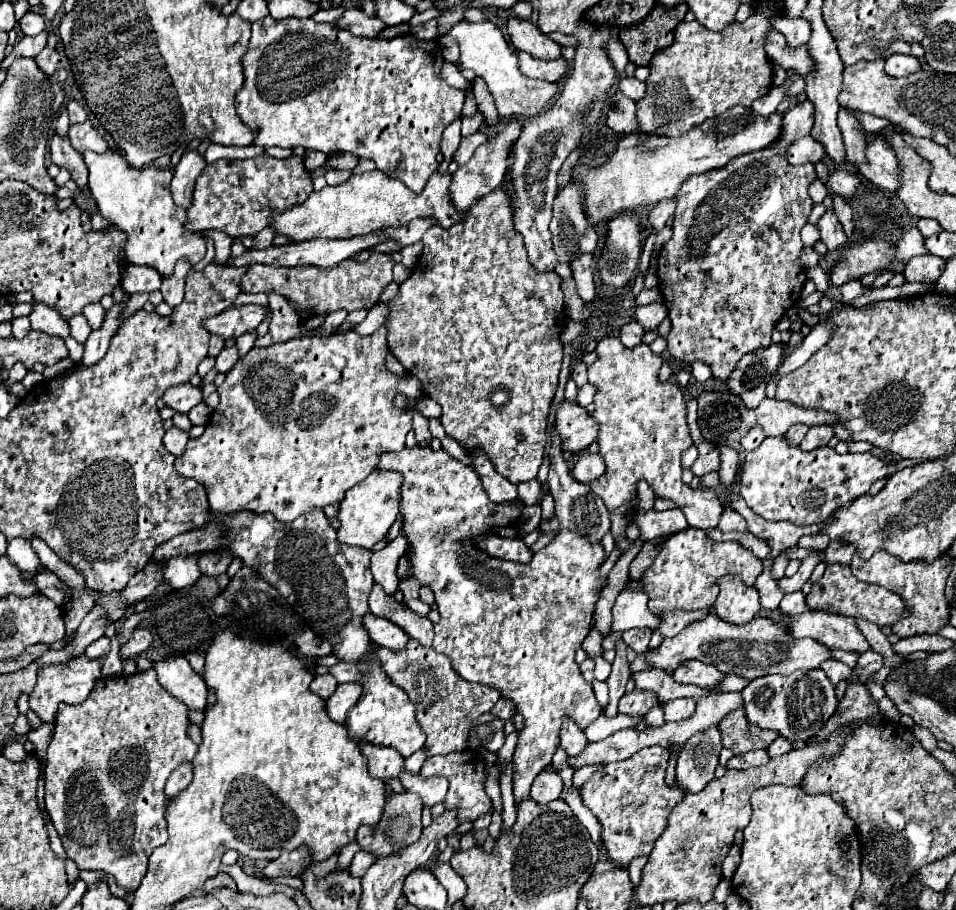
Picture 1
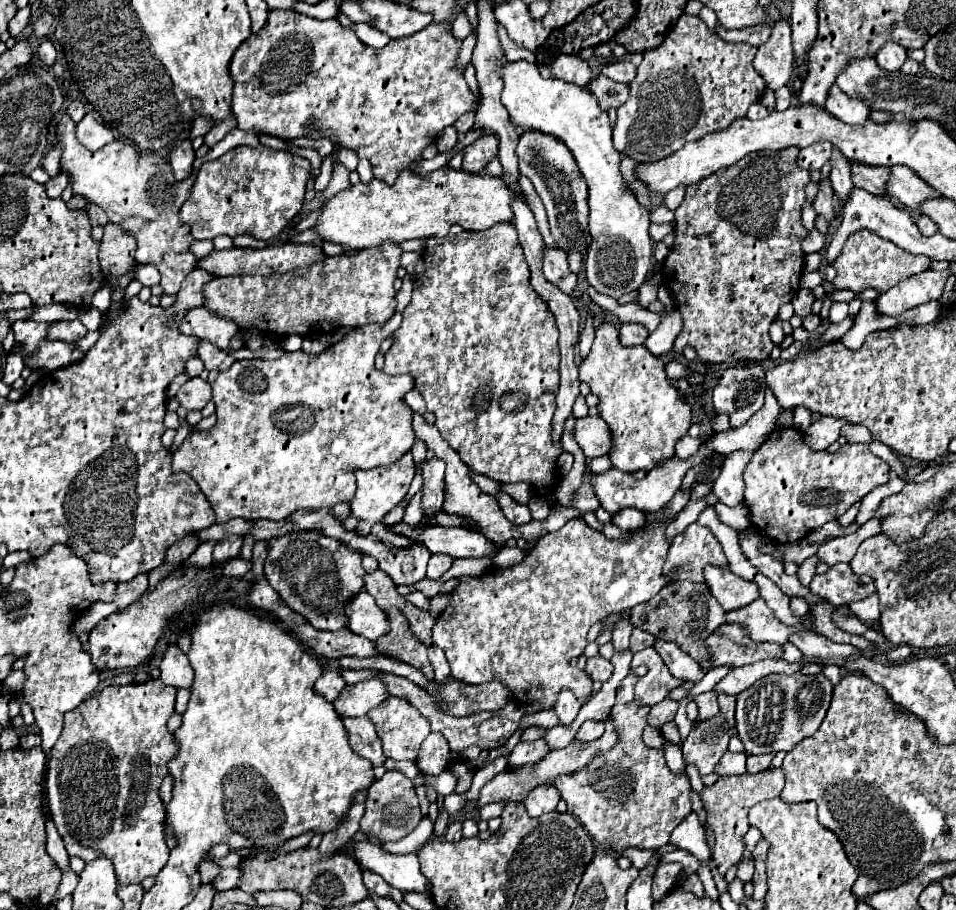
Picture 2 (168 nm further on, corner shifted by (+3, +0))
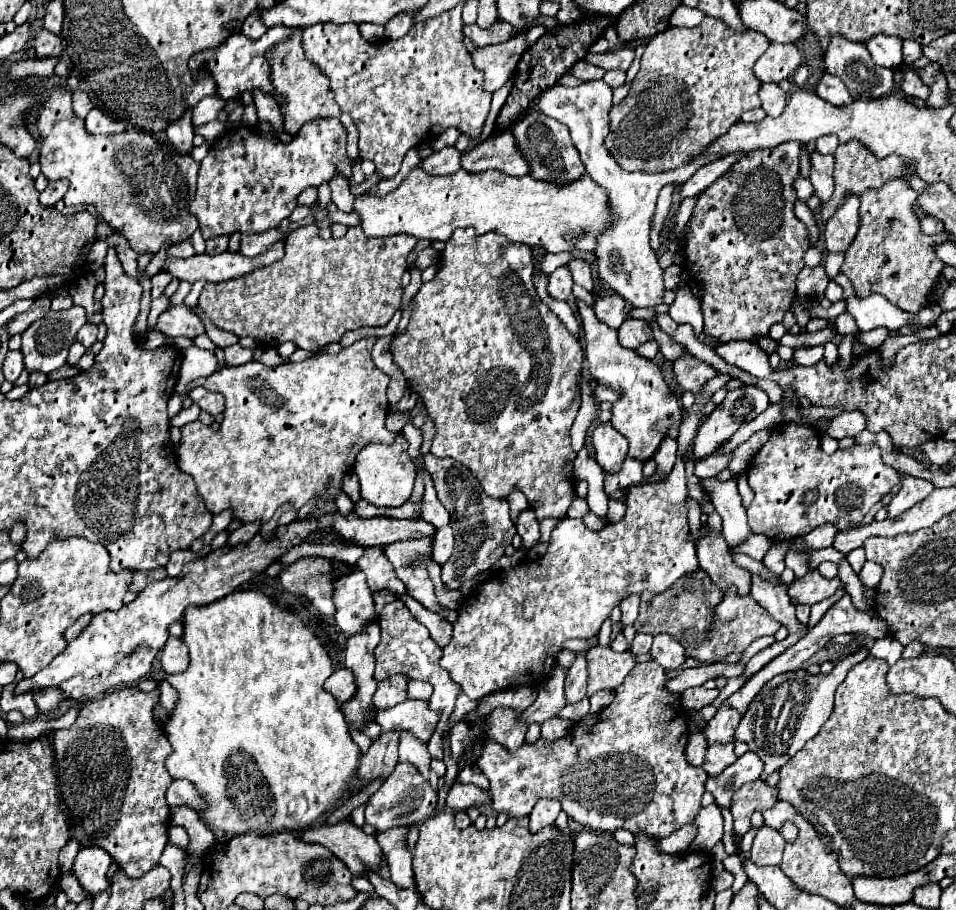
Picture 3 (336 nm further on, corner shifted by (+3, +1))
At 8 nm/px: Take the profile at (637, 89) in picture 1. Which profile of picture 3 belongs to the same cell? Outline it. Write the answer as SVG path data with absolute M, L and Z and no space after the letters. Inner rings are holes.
M625 47L625 49L619 49L619 51L611 51L611 53L587 53L585 61L609 71L609 69L621 69L621 71L627 71L629 65L633 63L635 59L635 53L631 47Z

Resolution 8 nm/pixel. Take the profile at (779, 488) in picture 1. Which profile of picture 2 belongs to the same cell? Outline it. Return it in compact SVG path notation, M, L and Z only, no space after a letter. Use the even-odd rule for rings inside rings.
M779 426L767 436L763 446L755 450L751 462L747 464L745 502L749 506L753 526L757 526L759 532L773 538L777 544L787 544L805 538L811 530L821 528L831 520L837 520L855 502L863 500L873 488L887 484L887 480L889 480L889 466L879 456L875 456L865 444L847 442L835 454L829 454L827 450L817 452L803 442L803 434L797 428Z

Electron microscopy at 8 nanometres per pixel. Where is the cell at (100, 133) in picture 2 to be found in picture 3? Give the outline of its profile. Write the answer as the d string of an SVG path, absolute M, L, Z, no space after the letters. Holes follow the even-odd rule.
M91 109L91 113L85 117L85 129L91 135L111 135L125 131L125 123L107 117L101 109Z

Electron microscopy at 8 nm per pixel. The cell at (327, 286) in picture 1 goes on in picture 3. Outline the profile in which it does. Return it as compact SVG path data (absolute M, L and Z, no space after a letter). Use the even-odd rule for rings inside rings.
M309 223L289 233L285 239L285 257L275 265L257 269L239 281L207 283L201 291L199 307L223 331L231 331L239 337L257 337L267 347L279 347L281 343L291 341L301 349L313 351L339 341L345 331L389 323L401 303L401 275L407 269L405 259L415 243L415 237L367 237L363 229L355 227L349 227L347 235L341 239L325 241L319 237L319 227Z

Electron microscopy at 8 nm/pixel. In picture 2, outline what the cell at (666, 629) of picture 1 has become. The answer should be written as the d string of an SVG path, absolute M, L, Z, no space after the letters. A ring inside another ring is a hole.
M683 580L669 584L655 598L651 598L651 602L643 602L631 608L631 624L635 628L641 628L653 634L655 638L677 642L683 652L687 652L693 646L705 646L705 638L709 638L723 622L725 610L713 598L705 582Z

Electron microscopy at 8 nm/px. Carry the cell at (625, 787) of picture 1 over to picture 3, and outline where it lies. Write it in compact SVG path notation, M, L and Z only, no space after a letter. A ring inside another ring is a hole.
M649 661L649 663L637 663L631 673L625 677L625 681L615 689L615 699L609 707L605 707L595 725L591 729L587 727L573 727L565 737L561 739L555 739L555 741L545 741L545 739L539 739L535 745L521 745L521 749L517 749L513 755L509 755L501 745L497 743L491 743L489 739L485 739L485 751L483 755L477 759L477 767L485 773L485 777L489 779L491 783L491 807L495 813L507 813L509 817L523 817L523 815L529 815L533 805L543 799L543 797L549 797L549 799L557 799L561 801L563 809L567 811L567 815L577 821L579 825L591 829L591 831L605 831L605 833L615 833L617 829L625 829L633 835L637 833L645 833L653 839L663 839L663 837L669 837L673 831L681 829L683 825L689 825L699 809L701 809L701 797L703 797L703 791L705 791L705 781L707 781L707 773L695 765L689 765L687 759L685 759L685 745L687 745L687 737L689 737L689 731L687 731L687 713L681 709L681 701L679 701L679 695L675 693L669 693L665 691L665 681L669 679L669 675L665 675L665 669L661 665L657 665L655 661Z

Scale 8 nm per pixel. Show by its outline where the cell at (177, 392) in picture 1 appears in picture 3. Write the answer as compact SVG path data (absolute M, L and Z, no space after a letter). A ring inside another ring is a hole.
M193 387L189 397L193 399L193 403L197 403L203 411L211 413L211 415L219 415L225 409L225 401L219 393L211 393L205 387Z

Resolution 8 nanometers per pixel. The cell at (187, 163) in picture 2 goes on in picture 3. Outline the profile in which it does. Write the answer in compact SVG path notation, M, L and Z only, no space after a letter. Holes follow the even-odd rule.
M185 111L185 115L179 121L175 121L171 125L171 129L167 129L165 133L167 133L171 145L179 153L187 155L193 149L193 135L195 135L193 133L193 123L191 123L191 111Z

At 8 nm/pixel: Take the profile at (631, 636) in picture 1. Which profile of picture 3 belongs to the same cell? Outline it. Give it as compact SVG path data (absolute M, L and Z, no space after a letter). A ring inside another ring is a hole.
M637 633L635 639L633 639L633 643L631 643L631 647L629 647L629 651L635 653L635 655L639 655L639 653L649 653L649 649L651 649L651 641L653 641L651 635Z

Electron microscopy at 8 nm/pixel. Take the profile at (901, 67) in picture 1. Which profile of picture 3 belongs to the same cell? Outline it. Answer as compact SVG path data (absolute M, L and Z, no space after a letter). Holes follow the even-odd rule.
M875 35L875 37L871 37L871 41L867 41L867 49L869 49L873 61L879 67L891 67L891 69L895 69L903 63L901 45L903 45L903 39L885 37L885 35Z

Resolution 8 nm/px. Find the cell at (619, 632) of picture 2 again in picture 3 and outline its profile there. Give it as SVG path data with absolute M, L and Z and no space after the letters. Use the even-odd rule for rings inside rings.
M631 595L631 597L623 599L619 607L621 607L621 625L623 627L631 625L639 613L639 595Z

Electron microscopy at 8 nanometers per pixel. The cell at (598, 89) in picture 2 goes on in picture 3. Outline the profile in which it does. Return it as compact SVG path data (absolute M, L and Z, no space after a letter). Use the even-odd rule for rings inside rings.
M607 71L607 73L603 75L603 81L605 81L611 89L617 89L617 87L621 87L621 85L625 83L625 73L623 73L623 71Z

